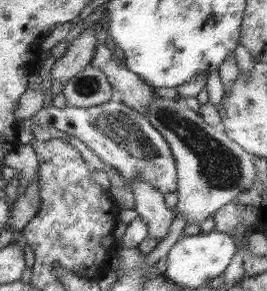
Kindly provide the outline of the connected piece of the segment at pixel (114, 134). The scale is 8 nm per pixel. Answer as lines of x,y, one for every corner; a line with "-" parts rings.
107,100
105,103
84,108
77,106
42,107
35,115
25,119
19,125
17,129
19,144
28,143
32,138
30,125
36,123
49,123
57,131
77,137
97,155
97,159
103,163
103,169
107,171
112,169
118,174
120,172
121,179
125,183
131,178
139,178
159,191
161,195
176,191
176,165
169,146
161,134
146,120
145,115
137,113
123,102

